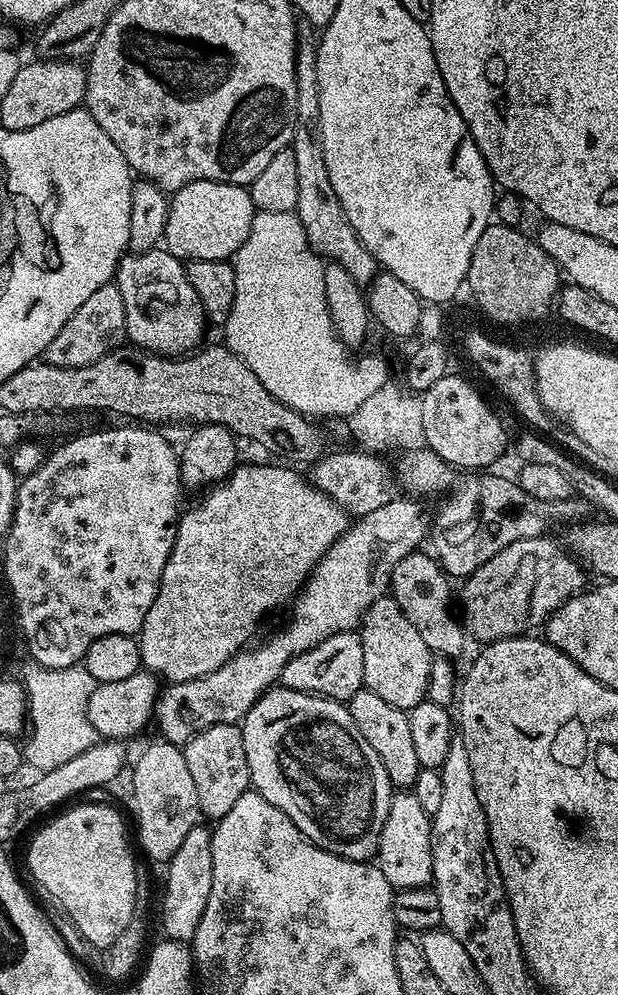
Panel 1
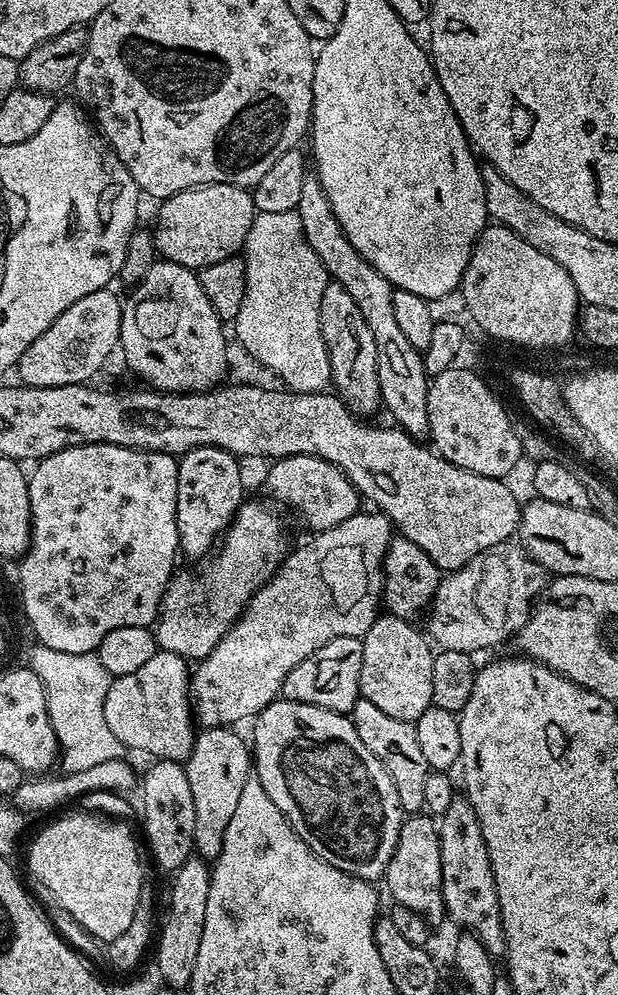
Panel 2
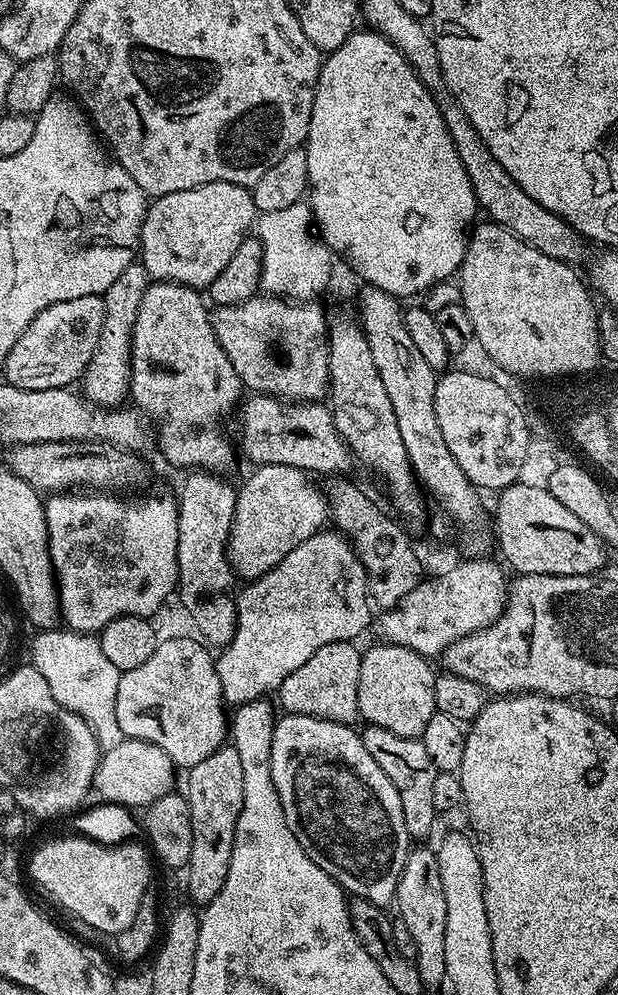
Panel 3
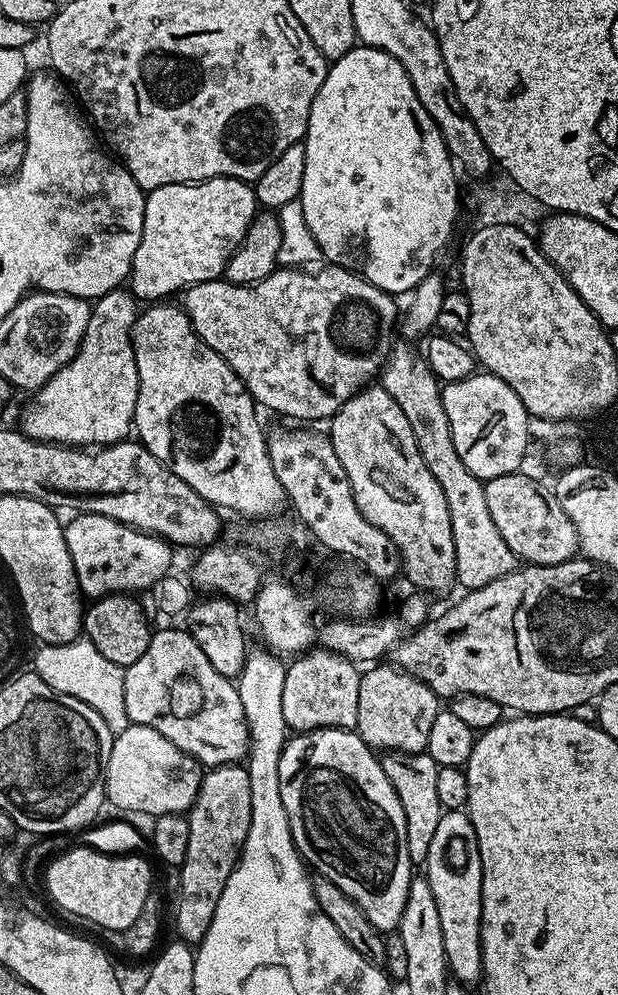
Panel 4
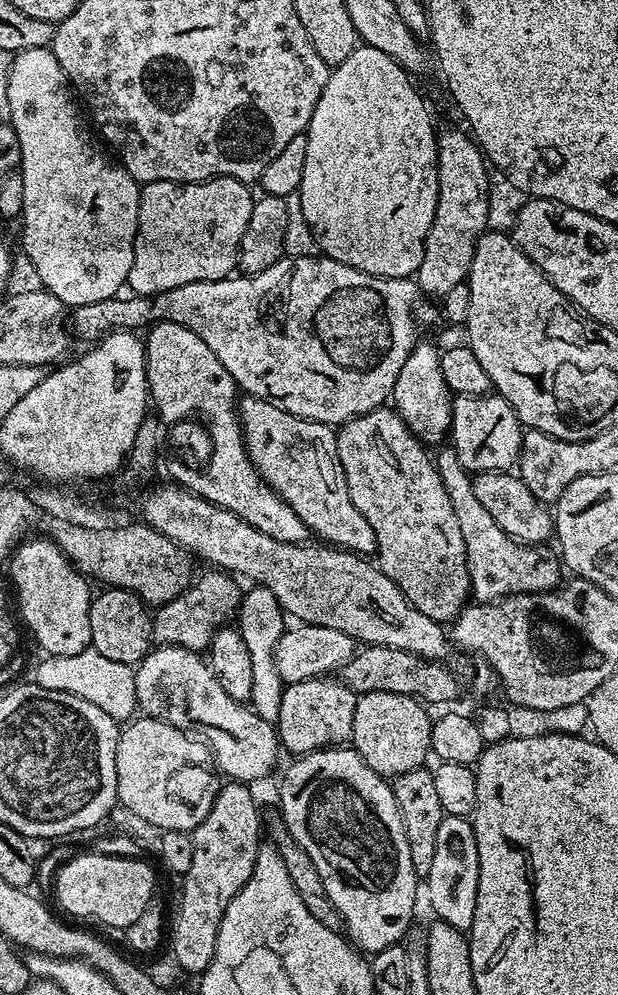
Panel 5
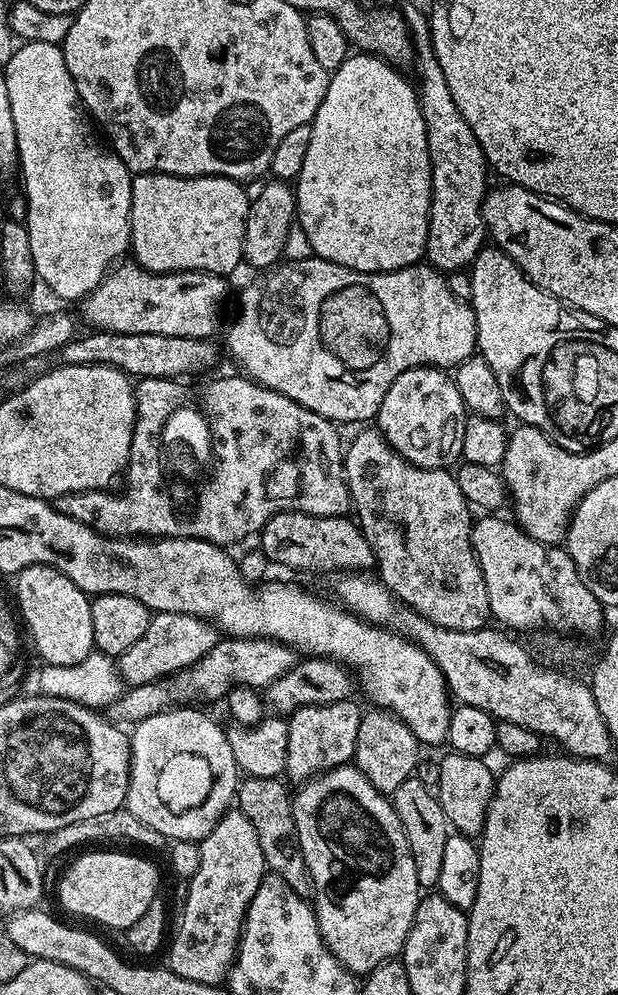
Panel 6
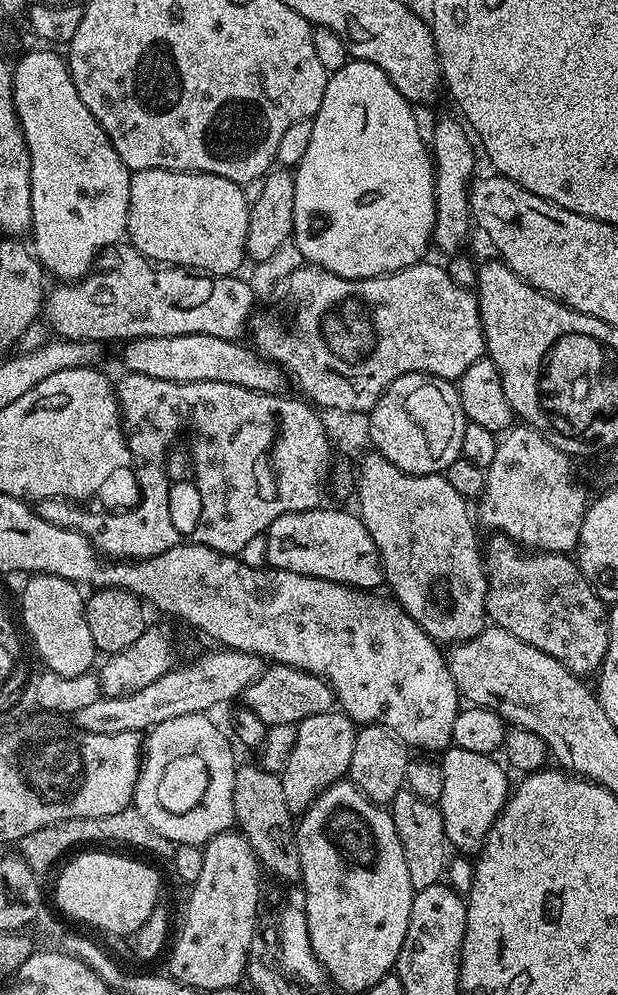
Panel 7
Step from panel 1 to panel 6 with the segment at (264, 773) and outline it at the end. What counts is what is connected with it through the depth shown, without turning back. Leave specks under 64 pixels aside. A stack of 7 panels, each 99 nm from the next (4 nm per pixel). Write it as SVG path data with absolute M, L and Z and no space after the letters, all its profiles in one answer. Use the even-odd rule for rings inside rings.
M352 764L331 768L305 780L292 796L292 813L302 858L308 867L314 893L314 911L318 930L335 960L357 978L373 972L382 962L397 959L403 953L406 934L414 922L422 889L414 858L398 822L391 799L379 792Z

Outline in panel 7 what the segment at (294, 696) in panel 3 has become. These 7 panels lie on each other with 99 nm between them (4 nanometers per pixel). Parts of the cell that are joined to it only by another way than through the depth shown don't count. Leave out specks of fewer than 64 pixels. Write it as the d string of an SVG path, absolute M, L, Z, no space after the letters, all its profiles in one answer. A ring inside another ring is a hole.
M333 710L314 714L296 725L296 745L290 750L290 759L278 774L286 794L286 806L293 814L303 814L332 784L347 777L350 754L354 754L357 725L345 712Z

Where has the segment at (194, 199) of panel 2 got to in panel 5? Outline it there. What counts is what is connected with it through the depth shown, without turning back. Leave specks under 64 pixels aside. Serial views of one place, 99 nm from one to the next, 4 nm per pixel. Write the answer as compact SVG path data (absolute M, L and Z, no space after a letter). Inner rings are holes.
M217 176L211 180L202 180L199 184L175 184L169 180L150 182L140 190L140 213L138 214L138 230L136 231L136 245L134 246L134 262L130 266L127 287L137 296L157 296L159 292L174 290L178 286L186 286L190 282L206 282L207 280L222 280L237 271L236 259L240 253L242 234L246 234L246 226L250 222L250 210L254 193L249 185L242 180L235 180L229 176Z

